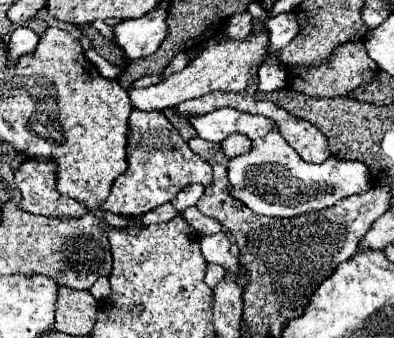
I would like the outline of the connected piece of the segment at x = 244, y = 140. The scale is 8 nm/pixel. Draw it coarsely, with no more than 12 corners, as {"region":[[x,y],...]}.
{"region":[[229,134],[221,150],[229,160],[251,150],[251,138]]}

